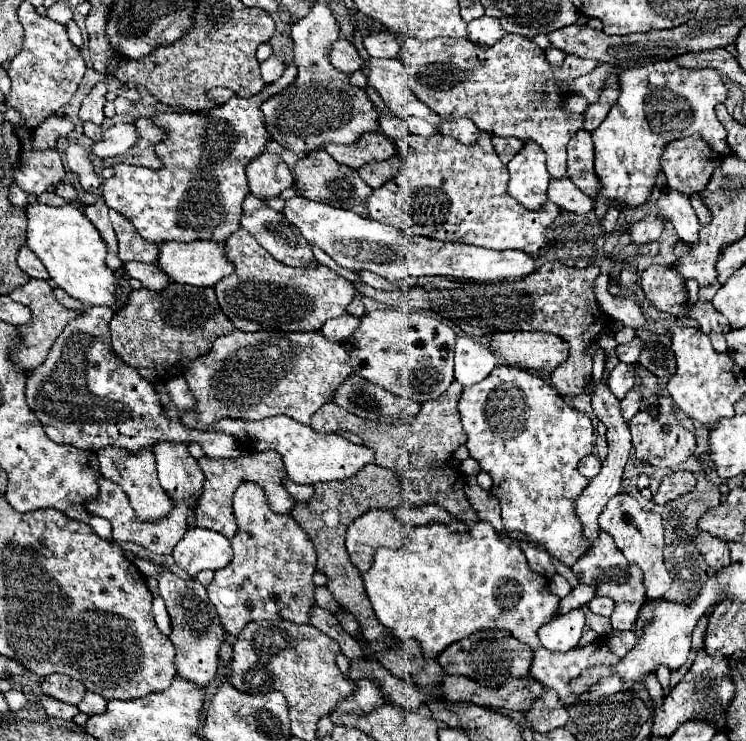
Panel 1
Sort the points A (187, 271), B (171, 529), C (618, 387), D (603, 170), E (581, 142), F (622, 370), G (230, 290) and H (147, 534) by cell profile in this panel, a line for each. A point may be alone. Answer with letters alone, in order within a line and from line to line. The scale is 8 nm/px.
A
B H
C F
D
E
G

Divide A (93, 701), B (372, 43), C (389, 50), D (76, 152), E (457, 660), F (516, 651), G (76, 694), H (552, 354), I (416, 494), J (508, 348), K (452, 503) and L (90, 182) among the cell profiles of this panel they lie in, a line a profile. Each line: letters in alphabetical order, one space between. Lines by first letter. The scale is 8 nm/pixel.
A
B C
D L
E F
G
H J
I K

